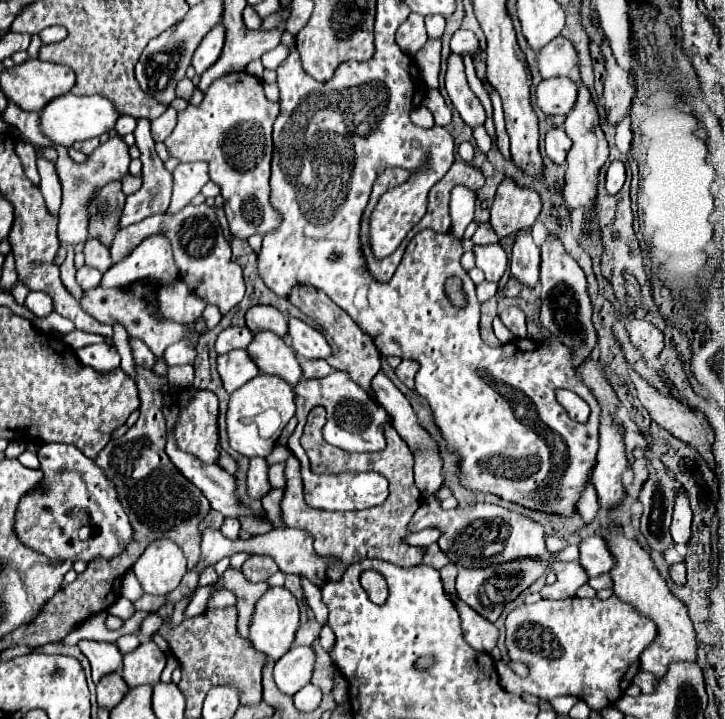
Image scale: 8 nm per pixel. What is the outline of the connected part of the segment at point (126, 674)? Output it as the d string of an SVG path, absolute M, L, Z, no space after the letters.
M142 642L134 652L124 654L124 670L122 678L130 688L142 684L156 684L160 682L160 674L166 666L164 652L152 642Z

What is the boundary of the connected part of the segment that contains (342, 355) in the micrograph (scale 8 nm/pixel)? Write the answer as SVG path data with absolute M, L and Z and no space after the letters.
M298 286L298 288L292 290L288 300L296 308L300 308L306 316L316 320L324 328L324 332L334 340L334 344L338 346L336 354L332 354L328 358L328 364L332 368L336 368L336 370L348 372L350 378L360 388L364 388L368 394L372 394L370 392L370 380L372 380L374 374L380 372L380 352L374 348L374 342L358 326L354 326L354 320L350 320L350 316L346 316L346 312L342 312L326 294L320 294L318 290L312 290L312 288L306 288L306 286Z

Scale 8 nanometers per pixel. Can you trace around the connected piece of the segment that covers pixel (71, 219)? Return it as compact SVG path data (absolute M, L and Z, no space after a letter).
M120 136L110 138L106 144L98 146L82 164L72 162L72 158L68 156L66 148L58 144L56 148L58 152L58 160L54 162L60 184L62 184L62 208L60 208L60 222L58 222L58 236L62 240L62 244L78 244L84 242L88 238L88 222L90 222L90 212L88 206L90 202L96 198L102 186L106 186L108 182L120 182L126 174L128 174L128 166L130 166L130 154L128 154L128 146L124 144L124 140Z

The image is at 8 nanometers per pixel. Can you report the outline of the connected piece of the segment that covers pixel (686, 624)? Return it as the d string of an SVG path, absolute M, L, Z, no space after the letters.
M610 528L608 532L610 532L608 548L612 550L612 554L616 558L614 572L610 572L610 576L614 580L614 594L618 594L622 600L628 600L630 604L634 604L634 608L638 608L638 612L642 612L644 616L650 616L658 626L658 638L654 640L654 644L650 644L642 652L642 668L652 672L660 680L668 672L668 664L696 662L698 642L696 642L694 624L688 616L686 604L670 592L668 584L664 582L664 578L656 570L654 562L650 560L650 554L638 542L626 538L622 534L622 528Z

